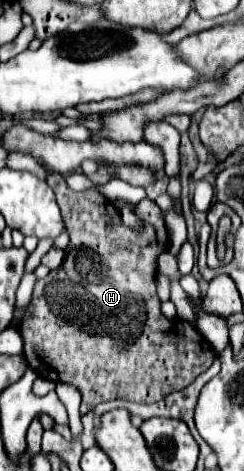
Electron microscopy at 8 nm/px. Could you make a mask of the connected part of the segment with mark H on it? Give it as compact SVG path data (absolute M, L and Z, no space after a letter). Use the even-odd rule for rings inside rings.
M49 171L47 175L47 183L49 187L55 191L55 197L57 197L57 203L61 207L61 215L63 215L63 221L65 221L65 227L69 231L69 245L65 249L65 259L63 263L53 269L45 279L39 279L35 283L35 289L33 289L33 297L31 297L31 303L27 305L21 321L19 321L19 335L23 339L23 357L27 361L29 367L33 367L37 371L39 377L51 377L51 373L57 375L57 381L61 383L69 383L73 387L77 387L83 395L83 401L81 401L81 413L89 413L93 407L97 407L99 403L103 401L111 401L111 399L127 399L127 401L133 401L133 403L155 403L159 399L163 399L165 395L169 395L171 391L179 391L179 389L185 389L187 385L191 385L203 371L207 371L211 367L211 363L217 359L217 353L215 349L207 343L207 339L201 335L201 331L197 327L193 327L191 323L183 321L183 319L175 319L175 321L169 321L165 319L165 315L159 311L159 297L157 297L157 289L155 289L155 279L157 279L157 257L159 253L163 251L169 251L169 231L165 227L165 219L163 219L163 211L155 205L155 201L151 199L143 199L137 203L135 207L135 215L143 221L143 229L141 231L135 231L135 229L129 229L123 219L121 219L121 213L119 209L109 201L105 199L101 193L97 191L71 191L65 183L65 177L63 175L55 175ZM163 339L165 339L165 373L163 373L163 357L161 357L161 351L163 351Z

